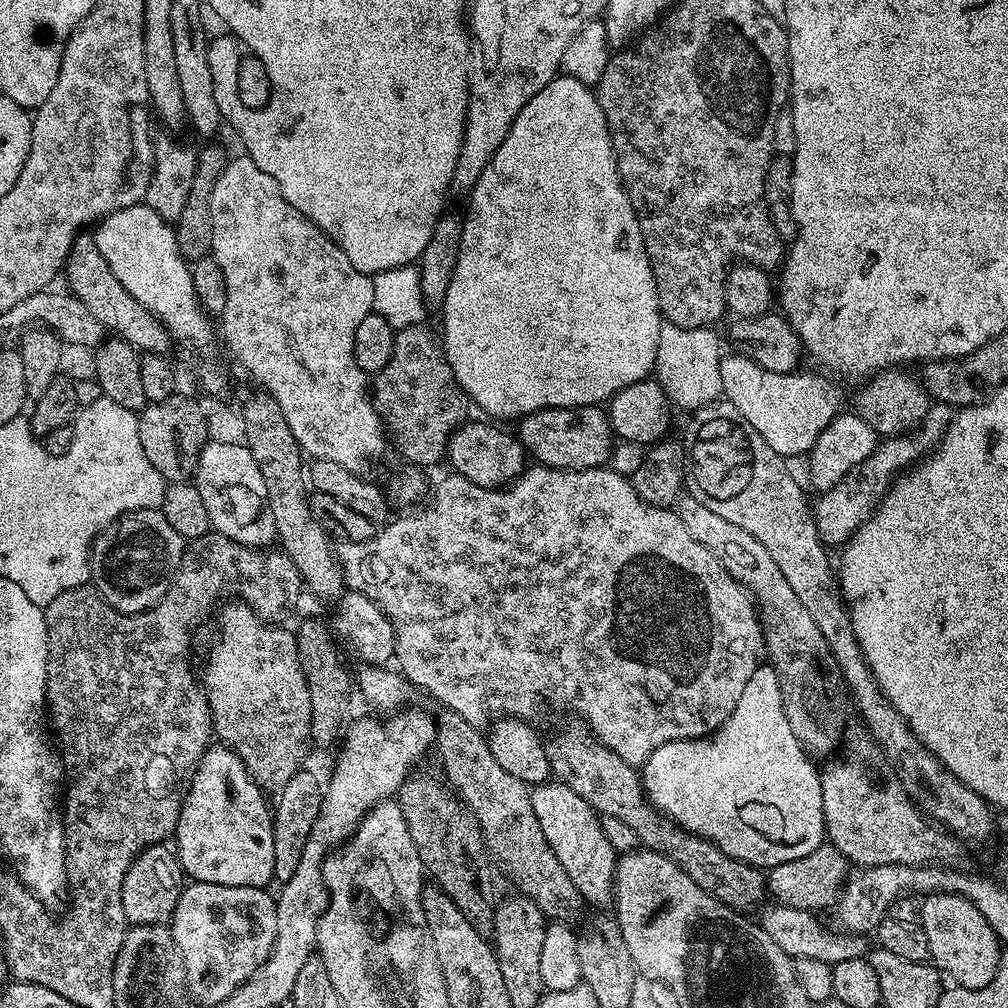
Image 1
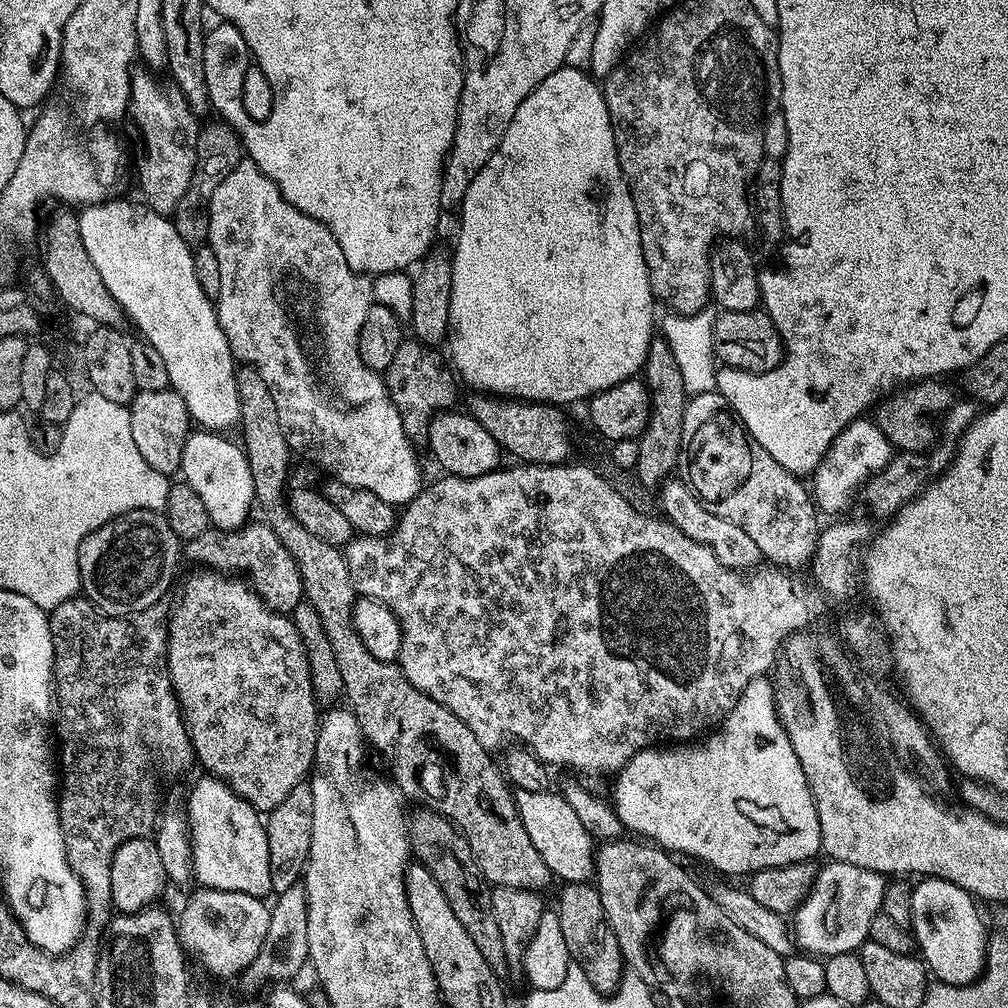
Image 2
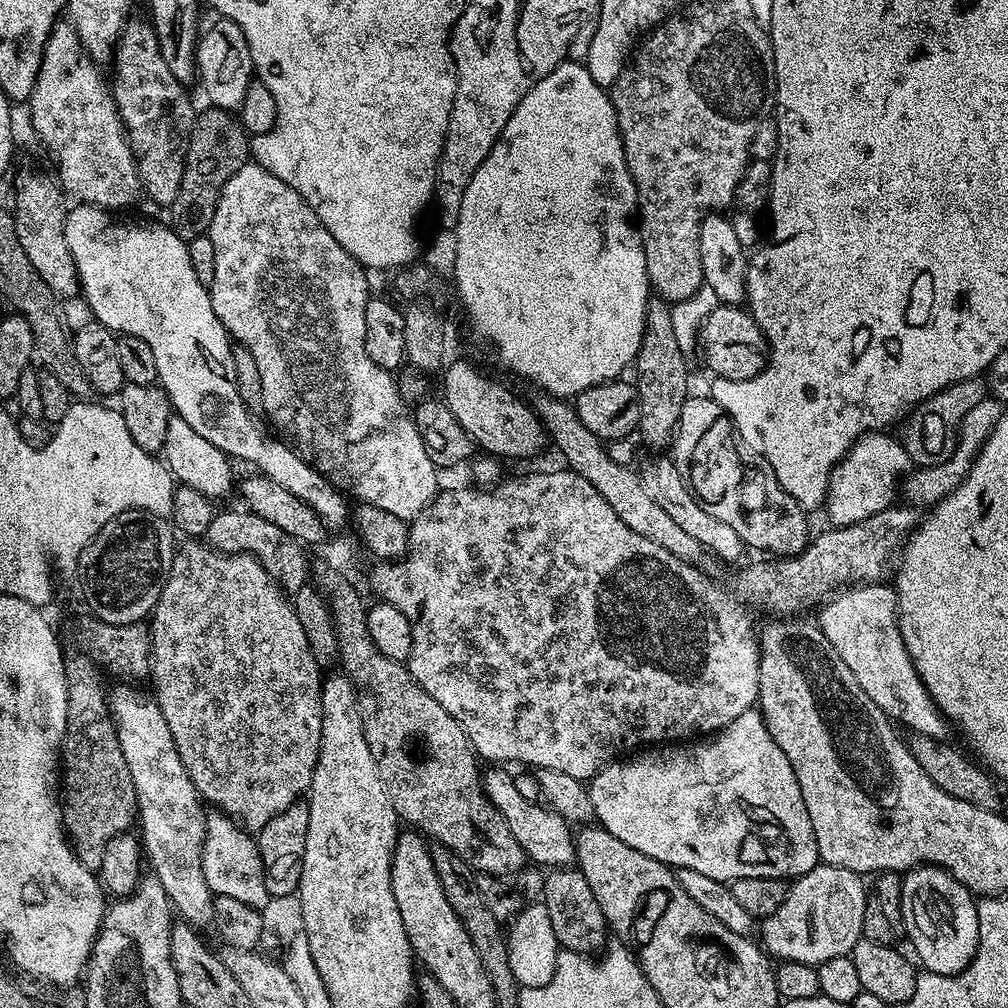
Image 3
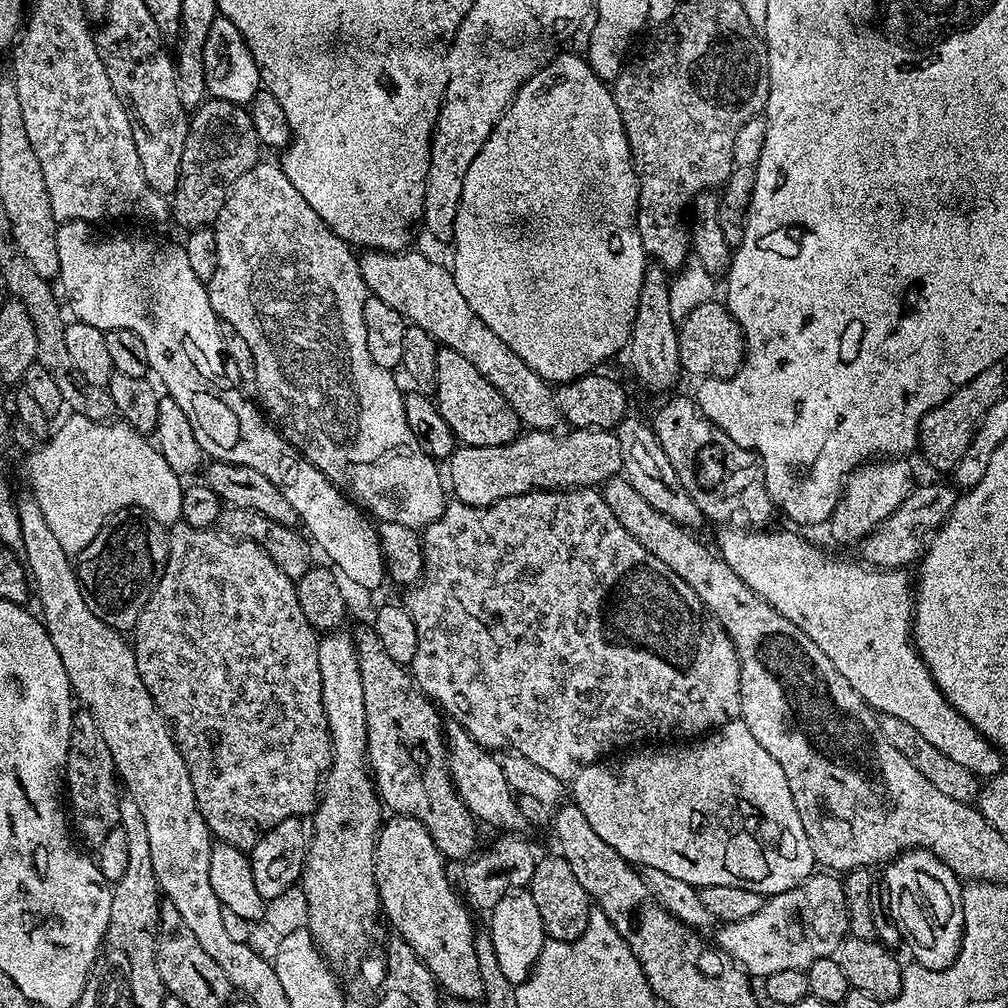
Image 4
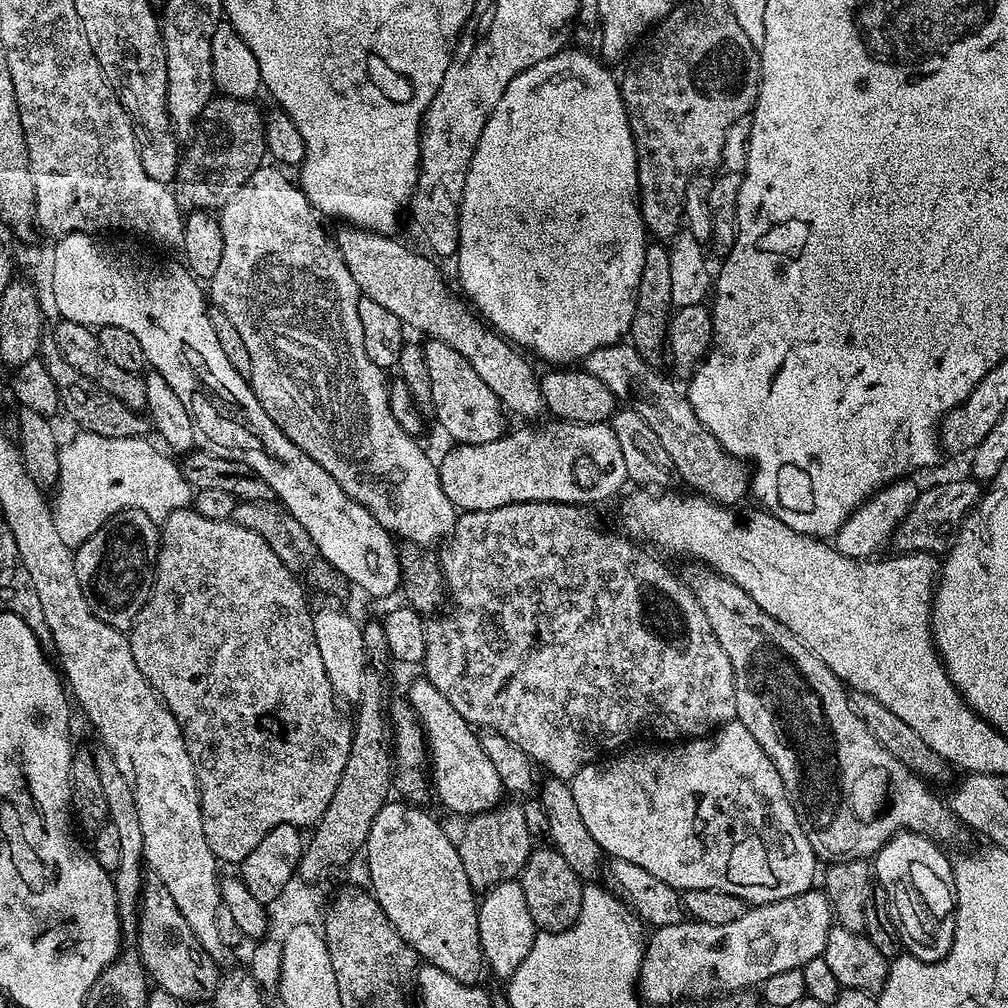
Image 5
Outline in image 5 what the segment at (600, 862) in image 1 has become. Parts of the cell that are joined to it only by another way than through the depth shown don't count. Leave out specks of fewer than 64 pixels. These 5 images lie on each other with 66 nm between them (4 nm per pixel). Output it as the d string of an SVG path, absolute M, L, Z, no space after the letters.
M419 678L408 688L406 702L415 712L420 725L424 727L426 752L430 757L430 788L440 799L444 808L457 812L461 818L476 816L479 812L489 812L501 803L504 787L498 778L498 770L486 758L486 750L482 750L480 736L471 724L434 690L434 686L426 678Z

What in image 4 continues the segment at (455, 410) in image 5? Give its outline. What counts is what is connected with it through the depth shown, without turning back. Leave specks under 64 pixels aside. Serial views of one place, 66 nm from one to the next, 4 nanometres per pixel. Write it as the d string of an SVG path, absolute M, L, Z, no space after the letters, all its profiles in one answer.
M441 347L436 353L435 388L436 409L442 414L442 418L446 418L446 426L450 426L453 437L461 445L502 446L521 434L522 423L510 402L462 354L450 348Z

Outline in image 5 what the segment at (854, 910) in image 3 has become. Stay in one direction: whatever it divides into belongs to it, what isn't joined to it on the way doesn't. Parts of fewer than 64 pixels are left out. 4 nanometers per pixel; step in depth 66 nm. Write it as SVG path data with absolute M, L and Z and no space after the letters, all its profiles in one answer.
M809 890L778 902L757 904L749 907L742 918L734 918L734 922L725 924L683 922L662 925L652 932L653 936L643 945L644 961L640 964L638 995L645 1005L672 1006L676 1001L685 999L691 993L688 991L704 979L713 980L720 990L748 990L763 985L764 981L774 978L774 974L782 974L782 970L803 968L806 962L823 956L826 938L833 926L832 906L823 890Z

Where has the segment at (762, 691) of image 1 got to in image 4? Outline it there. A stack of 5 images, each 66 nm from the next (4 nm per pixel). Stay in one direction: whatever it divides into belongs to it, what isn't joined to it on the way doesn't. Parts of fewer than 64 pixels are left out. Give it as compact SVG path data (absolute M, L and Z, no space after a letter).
M742 718L728 721L719 730L697 739L695 742L672 742L667 746L648 746L645 752L636 752L633 756L628 756L621 762L620 768L616 764L609 762L597 762L586 766L576 775L576 779L571 781L570 796L574 803L580 807L582 814L586 814L586 822L594 826L594 834L602 838L602 842L614 846L633 866L645 864L645 869L660 870L668 874L670 878L680 878L686 883L690 883L697 890L709 888L710 886L742 886L744 890L754 890L762 897L777 896L786 890L802 883L807 876L813 875L817 867L814 858L814 850L810 846L810 838L806 836L806 830L802 826L802 818L798 816L798 806L794 804L794 794L790 792L790 782L786 780L786 774L782 772L782 766L754 738L750 732L750 726Z

